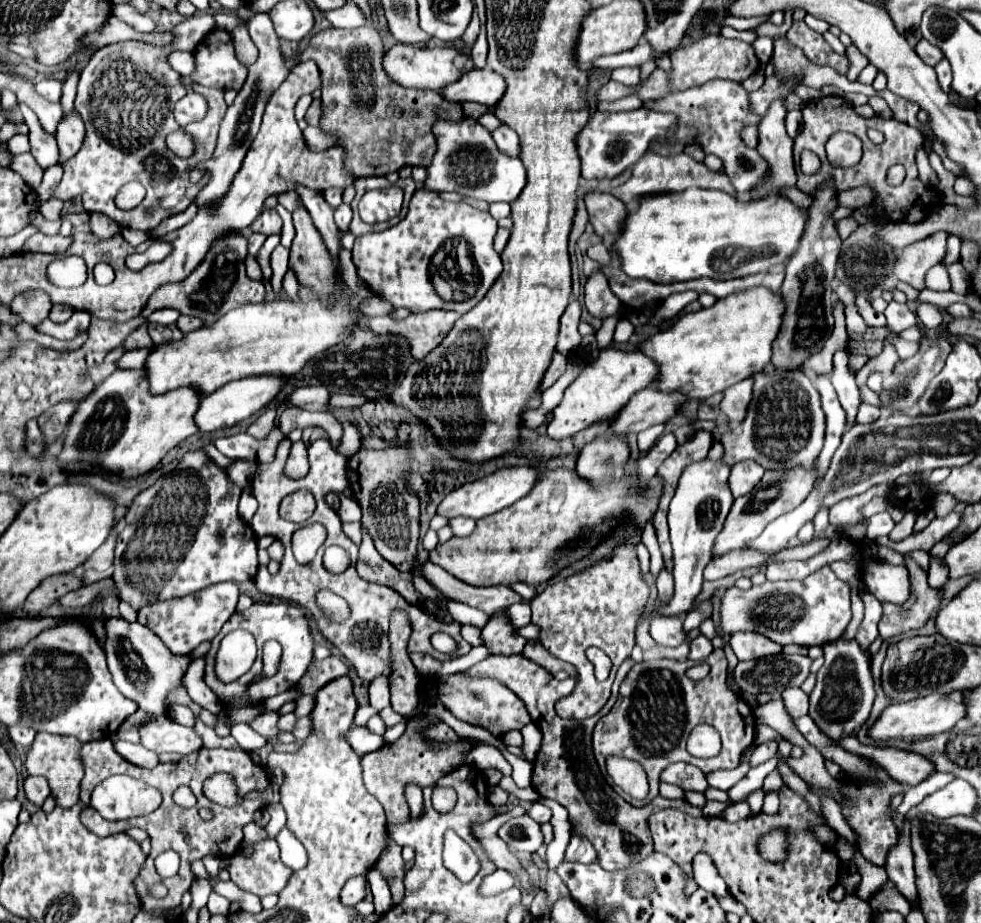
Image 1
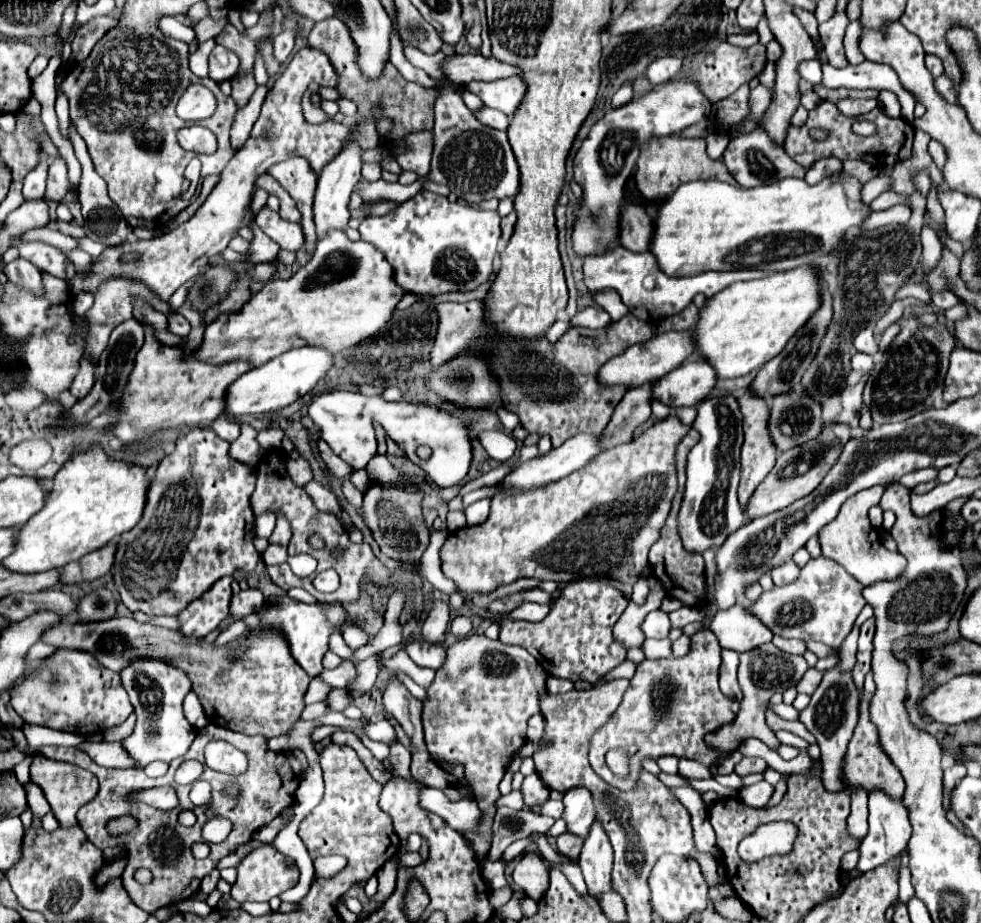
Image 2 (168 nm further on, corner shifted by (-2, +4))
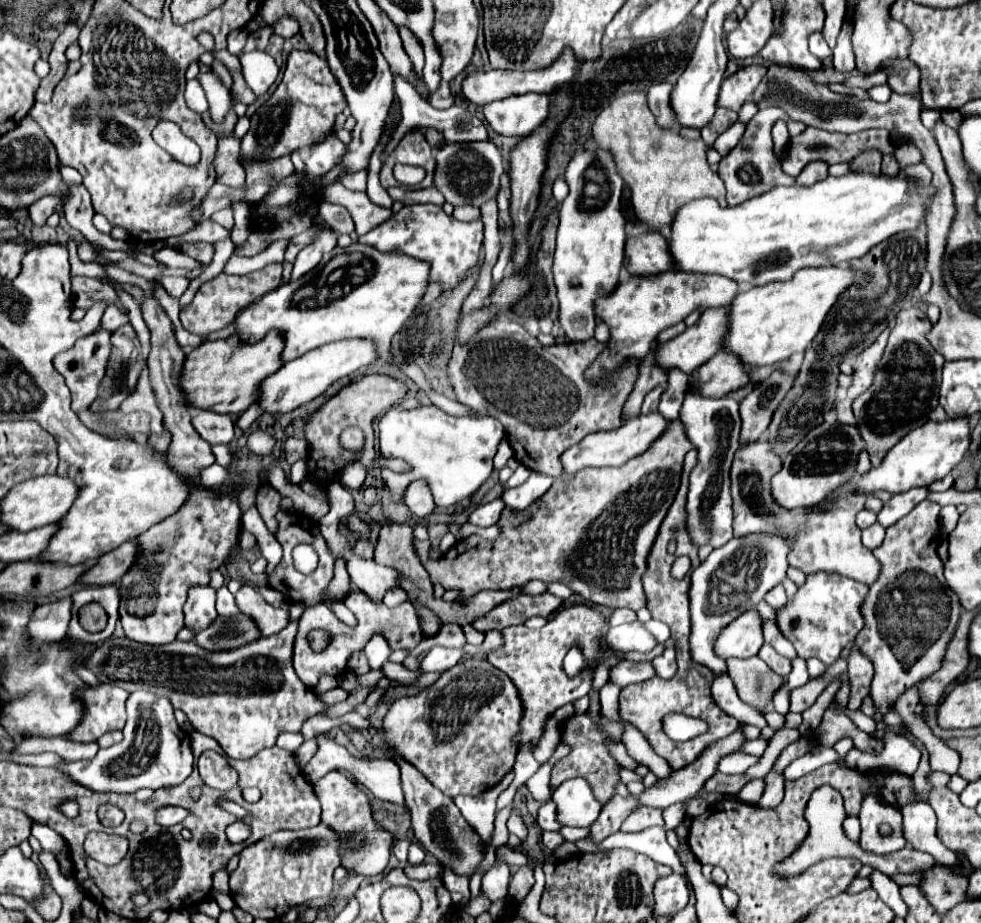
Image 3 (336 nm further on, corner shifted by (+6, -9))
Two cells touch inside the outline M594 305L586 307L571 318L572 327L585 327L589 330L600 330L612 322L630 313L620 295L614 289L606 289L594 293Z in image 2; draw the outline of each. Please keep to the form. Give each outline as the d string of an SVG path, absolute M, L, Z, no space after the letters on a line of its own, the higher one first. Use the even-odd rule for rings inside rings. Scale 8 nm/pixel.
M606 289L594 293L593 300L596 306L600 306L601 309L608 312L612 322L620 321L620 318L630 313L627 305L624 305L620 295L614 289Z
M596 304L586 307L571 318L572 327L585 327L589 330L604 329L611 323L612 318L608 316L608 312Z

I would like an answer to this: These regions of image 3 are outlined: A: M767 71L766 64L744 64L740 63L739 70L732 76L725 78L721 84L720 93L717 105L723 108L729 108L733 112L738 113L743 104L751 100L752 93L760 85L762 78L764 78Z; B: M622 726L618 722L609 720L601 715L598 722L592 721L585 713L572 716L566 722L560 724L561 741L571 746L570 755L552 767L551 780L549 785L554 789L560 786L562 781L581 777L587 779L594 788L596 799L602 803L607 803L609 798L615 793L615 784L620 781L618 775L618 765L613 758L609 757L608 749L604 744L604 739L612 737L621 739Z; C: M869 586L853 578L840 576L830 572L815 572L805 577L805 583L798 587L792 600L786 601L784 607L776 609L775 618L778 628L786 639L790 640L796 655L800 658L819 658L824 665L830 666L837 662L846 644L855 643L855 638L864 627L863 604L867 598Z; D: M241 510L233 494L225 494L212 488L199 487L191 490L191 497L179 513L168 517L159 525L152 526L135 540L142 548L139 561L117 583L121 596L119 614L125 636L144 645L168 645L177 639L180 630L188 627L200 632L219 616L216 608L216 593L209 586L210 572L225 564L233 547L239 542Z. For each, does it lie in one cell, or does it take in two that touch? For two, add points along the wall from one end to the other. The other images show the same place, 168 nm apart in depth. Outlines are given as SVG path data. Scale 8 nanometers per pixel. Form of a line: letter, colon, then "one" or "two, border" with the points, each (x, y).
A: one
B: one
C: one
D: two, border (207, 585), (196, 583), (187, 591), (182, 607), (185, 626)

